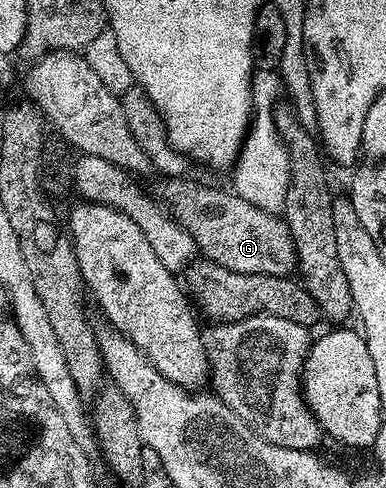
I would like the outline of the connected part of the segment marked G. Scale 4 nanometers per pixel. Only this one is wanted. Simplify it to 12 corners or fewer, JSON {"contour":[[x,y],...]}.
{"contour":[[191,178],[156,196],[197,251],[236,274],[298,267],[281,215]]}

